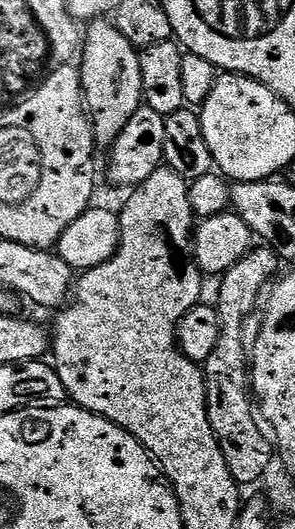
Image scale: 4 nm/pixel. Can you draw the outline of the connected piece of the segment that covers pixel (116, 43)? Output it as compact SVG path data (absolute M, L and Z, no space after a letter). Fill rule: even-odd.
M99 19L89 22L84 33L84 44L80 54L82 74L82 96L86 102L91 121L94 122L94 139L99 146L114 144L124 123L143 104L142 80L140 79L139 50L134 48L118 28L109 20Z

